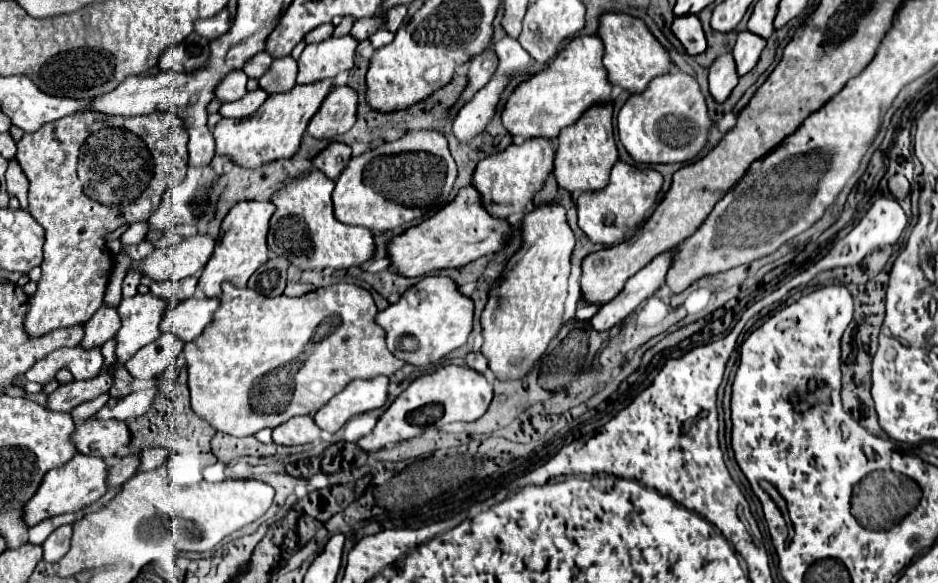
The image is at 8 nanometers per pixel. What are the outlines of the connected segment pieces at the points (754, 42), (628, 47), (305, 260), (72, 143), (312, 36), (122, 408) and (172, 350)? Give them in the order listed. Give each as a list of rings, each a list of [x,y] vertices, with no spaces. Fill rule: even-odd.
[[[751,31],[737,33],[737,43],[733,47],[733,59],[737,63],[739,75],[745,75],[755,67],[763,47],[765,47],[765,39],[761,39],[759,35],[753,35]]]
[[[605,13],[599,21],[599,33],[597,33],[605,45],[603,65],[609,73],[609,81],[613,85],[627,89],[629,93],[641,93],[649,85],[651,79],[657,75],[665,75],[671,71],[673,63],[669,57],[669,51],[655,39],[655,35],[647,29],[647,25],[631,15],[619,15],[619,13]]]
[[[315,169],[311,175],[287,183],[285,189],[271,197],[277,211],[271,217],[267,245],[275,255],[285,255],[285,259],[301,271],[325,267],[349,269],[353,265],[363,265],[375,255],[375,239],[369,229],[349,227],[333,217],[333,187],[335,181],[325,179],[325,175]]]
[[[93,111],[73,113],[59,121],[45,123],[35,133],[25,133],[17,143],[17,155],[25,177],[29,179],[29,211],[45,227],[45,261],[41,263],[43,277],[39,279],[37,293],[29,299],[29,311],[25,317],[25,331],[33,337],[45,335],[59,327],[71,327],[75,323],[87,323],[91,315],[103,305],[105,289],[113,271],[111,251],[107,249],[105,237],[119,229],[121,225],[137,223],[149,219],[153,209],[159,207],[161,195],[169,185],[169,171],[175,169],[171,155],[157,149],[161,137],[171,137],[171,147],[177,147],[177,165],[187,169],[187,131],[183,129],[177,115],[171,111],[151,113],[139,117],[119,117],[119,115],[101,115]],[[119,127],[125,129],[125,145],[131,143],[131,157],[125,155],[123,171],[141,173],[141,177],[151,173],[151,181],[141,195],[133,195],[129,205],[101,205],[89,199],[83,193],[83,185],[77,177],[77,157],[85,139],[103,129]]]
[[[325,23],[321,27],[315,27],[313,31],[309,31],[309,35],[305,35],[305,43],[319,43],[323,39],[329,39],[335,31],[335,25],[333,23]]]
[[[153,385],[153,387],[143,389],[143,391],[133,391],[131,395],[121,397],[121,399],[111,397],[107,401],[107,405],[97,412],[95,417],[97,419],[121,419],[121,421],[137,419],[153,407],[157,391],[159,391],[159,387]]]
[[[161,333],[159,339],[145,345],[137,351],[127,363],[125,369],[135,379],[157,379],[165,373],[165,369],[175,361],[175,357],[183,351],[183,341],[173,333]]]

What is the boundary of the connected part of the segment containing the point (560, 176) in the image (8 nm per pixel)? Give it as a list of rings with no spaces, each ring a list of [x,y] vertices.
[[[597,105],[591,107],[573,127],[565,127],[559,135],[559,147],[555,155],[555,169],[553,175],[565,191],[571,195],[585,193],[585,191],[601,191],[609,183],[609,173],[611,167],[619,161],[617,145],[615,145],[615,135],[611,127],[611,115],[613,109],[609,105]]]

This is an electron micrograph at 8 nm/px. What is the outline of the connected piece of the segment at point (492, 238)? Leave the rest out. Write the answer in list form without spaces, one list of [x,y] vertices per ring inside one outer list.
[[[467,185],[459,189],[457,197],[451,203],[447,203],[441,211],[437,211],[433,217],[393,237],[389,243],[389,257],[391,257],[391,265],[397,267],[401,275],[421,277],[439,269],[465,267],[467,263],[479,257],[493,255],[503,247],[509,233],[511,233],[511,225],[507,223],[507,219],[489,215],[475,187]]]

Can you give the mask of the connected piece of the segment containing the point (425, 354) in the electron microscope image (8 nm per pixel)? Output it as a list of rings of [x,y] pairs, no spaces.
[[[429,275],[407,289],[401,299],[377,315],[387,333],[389,351],[415,367],[437,363],[441,357],[467,343],[473,329],[473,299],[463,295],[451,277]]]

